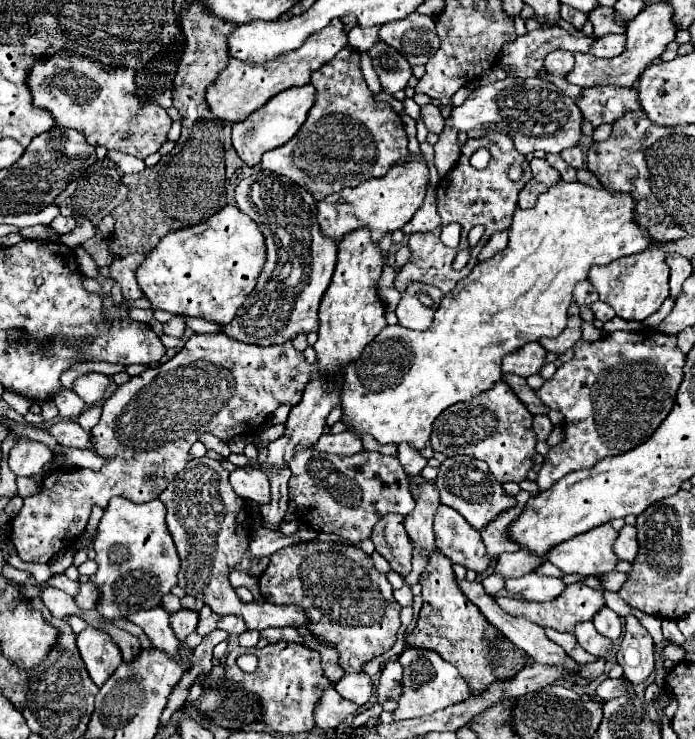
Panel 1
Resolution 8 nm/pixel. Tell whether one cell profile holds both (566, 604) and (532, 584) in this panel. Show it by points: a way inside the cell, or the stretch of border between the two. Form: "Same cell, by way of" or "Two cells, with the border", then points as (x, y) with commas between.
Two cells, with the border (512, 596), (542, 603), (558, 599), (559, 595), (562, 595), (568, 586)

